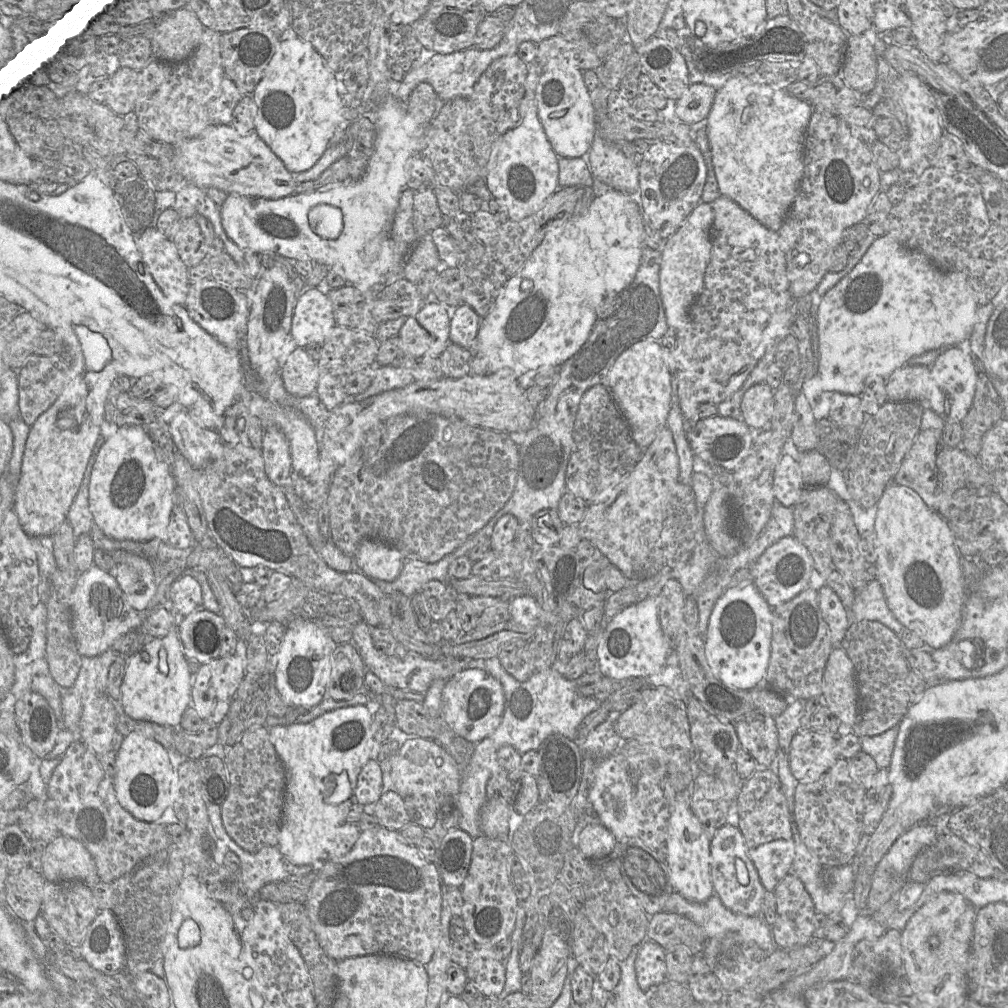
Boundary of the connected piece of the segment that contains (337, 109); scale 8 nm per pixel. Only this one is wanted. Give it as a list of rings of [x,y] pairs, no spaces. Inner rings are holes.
[[[292,29],[280,35],[280,44],[270,60],[264,76],[252,95],[244,95],[233,111],[231,125],[241,132],[253,132],[271,148],[292,172],[310,169],[321,158],[337,126],[343,121],[342,96],[338,92],[337,77],[322,56],[307,41],[299,38]]]

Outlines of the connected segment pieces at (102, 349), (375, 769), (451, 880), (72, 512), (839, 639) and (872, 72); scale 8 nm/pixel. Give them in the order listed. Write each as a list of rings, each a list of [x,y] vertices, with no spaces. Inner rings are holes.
[[[74,325],[73,331],[80,344],[87,370],[102,370],[111,358],[111,349],[100,333],[91,331],[83,325]]]
[[[370,758],[364,764],[357,777],[356,802],[363,806],[374,805],[383,793],[382,786],[381,766],[377,760]]]
[[[459,827],[447,830],[436,853],[440,881],[448,888],[461,888],[467,877],[473,851],[473,838]]]
[[[99,436],[96,441],[85,469],[83,480],[67,514],[66,521],[70,523],[76,538],[90,533],[94,525],[93,516],[89,506],[89,484],[97,455],[105,441],[104,437],[101,436]]]
[[[824,583],[818,589],[818,601],[823,619],[829,628],[831,642],[834,647],[841,647],[851,624],[849,611],[837,594]]]
[[[862,35],[848,36],[840,72],[846,83],[867,95],[877,81],[877,60],[874,46]]]

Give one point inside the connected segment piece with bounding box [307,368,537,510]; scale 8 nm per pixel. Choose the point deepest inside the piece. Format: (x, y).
(496, 401)

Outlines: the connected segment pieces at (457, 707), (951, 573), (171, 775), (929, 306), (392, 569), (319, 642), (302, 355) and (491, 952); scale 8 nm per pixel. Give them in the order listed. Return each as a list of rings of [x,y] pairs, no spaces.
[[[465,669],[446,680],[442,690],[442,717],[459,737],[475,745],[499,726],[504,711],[504,693],[500,683],[481,669]]]
[[[891,482],[877,504],[875,533],[877,580],[890,610],[905,628],[913,630],[933,649],[947,645],[960,626],[966,600],[961,561],[954,547],[950,524],[930,509],[914,490]]]
[[[138,731],[123,735],[116,754],[116,773],[113,785],[121,806],[140,821],[155,823],[177,797],[177,772],[170,763],[168,751]]]
[[[888,234],[878,237],[865,253],[861,261],[835,286],[827,291],[817,301],[816,325],[819,349],[819,373],[822,388],[829,392],[861,396],[868,378],[875,374],[885,381],[899,368],[908,364],[908,360],[930,350],[944,349],[949,346],[958,346],[968,340],[975,322],[976,311],[979,305],[969,277],[963,271],[945,271],[934,265],[929,258],[918,251],[904,248],[896,239]]]
[[[365,540],[354,556],[355,568],[372,580],[394,581],[405,562],[394,546],[376,540]]]
[[[295,617],[285,624],[274,678],[279,694],[290,707],[312,709],[328,696],[331,656],[337,646],[324,628],[309,619]]]
[[[297,347],[280,370],[286,391],[296,397],[316,393],[319,381],[318,364],[304,348]]]
[[[477,946],[465,971],[468,980],[486,997],[502,997],[506,967],[493,946]]]

